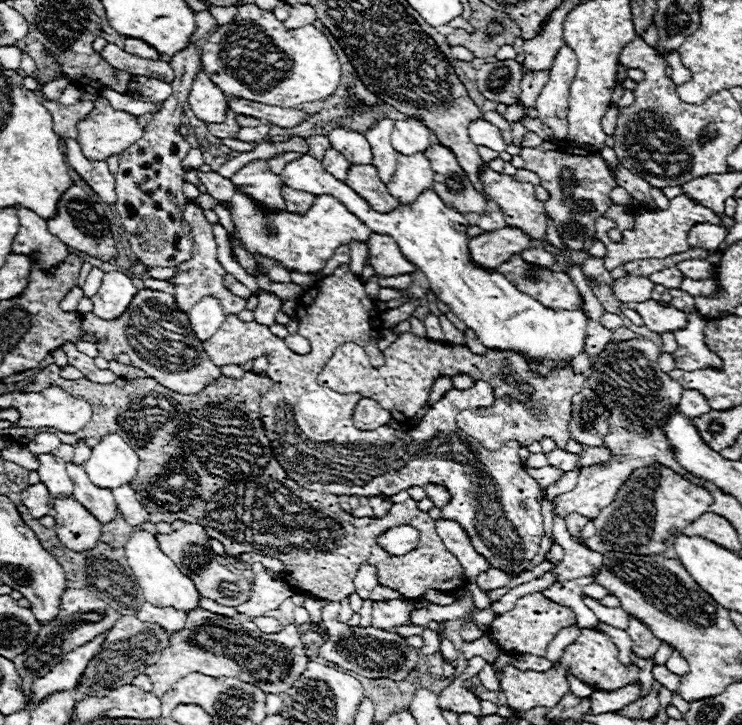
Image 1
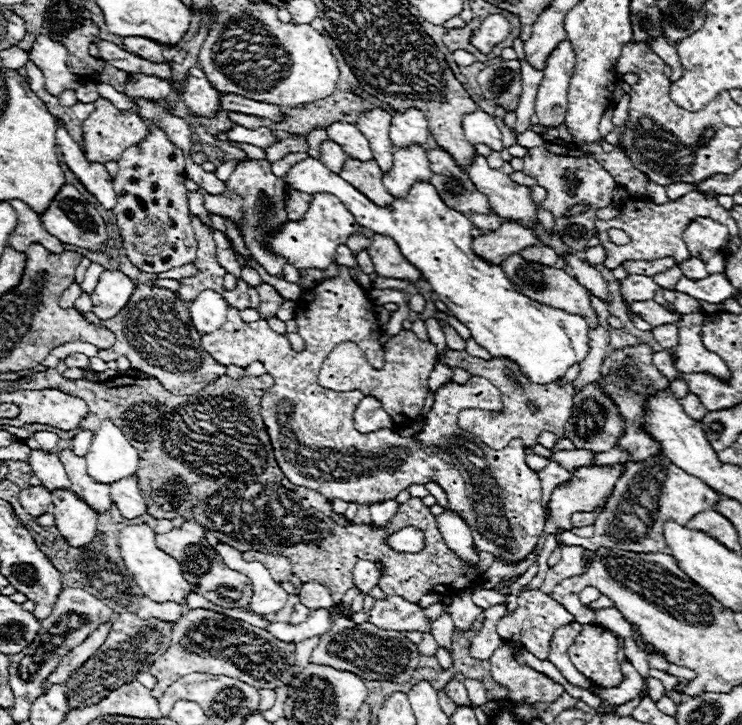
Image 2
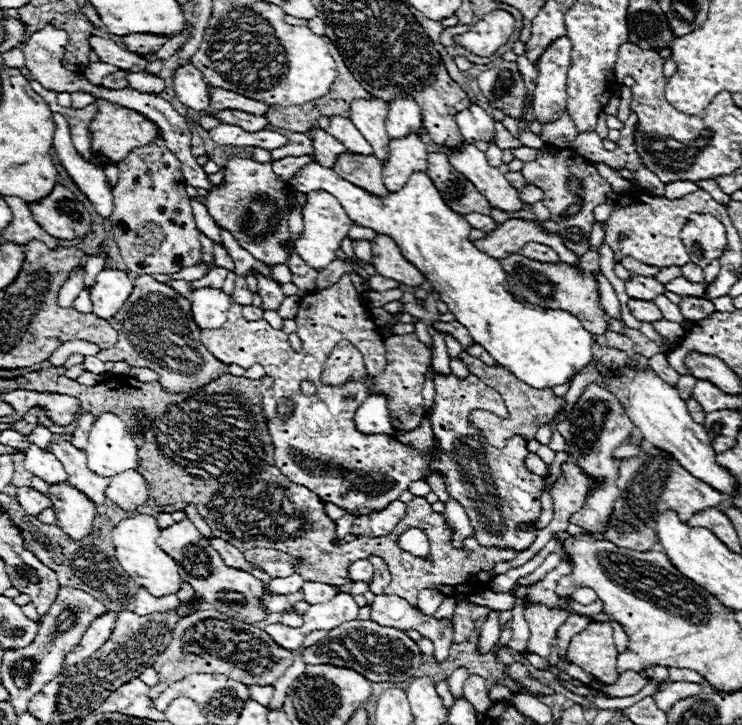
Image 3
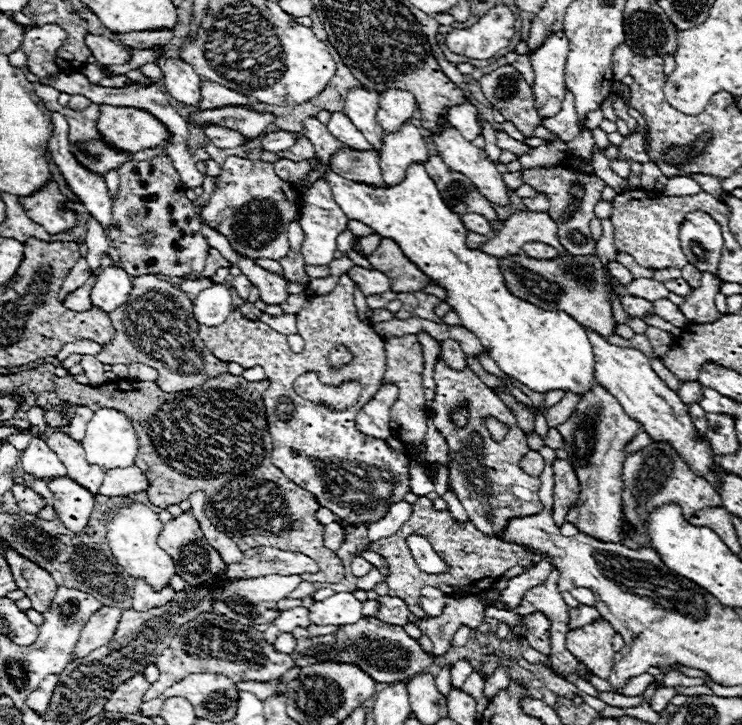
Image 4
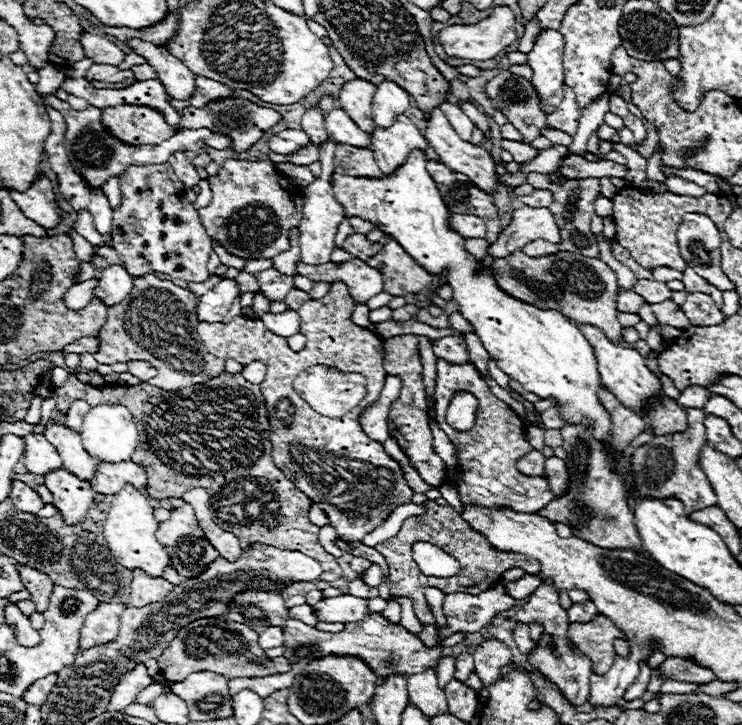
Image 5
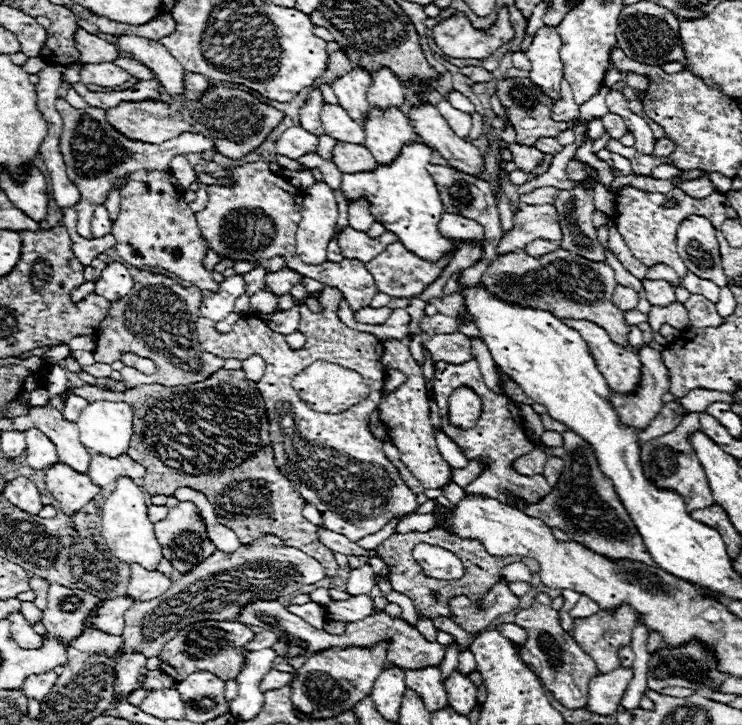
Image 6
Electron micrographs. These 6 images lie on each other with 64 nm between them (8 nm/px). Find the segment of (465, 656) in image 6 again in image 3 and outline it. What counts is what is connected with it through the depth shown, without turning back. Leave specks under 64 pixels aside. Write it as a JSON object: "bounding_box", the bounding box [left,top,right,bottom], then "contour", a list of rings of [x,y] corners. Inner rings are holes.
{"bounding_box":[448,668,468,698],"contour":[[[458,668],[458,670],[454,670],[454,672],[448,676],[448,688],[450,688],[450,692],[452,692],[454,698],[462,698],[462,696],[464,696],[462,684],[464,684],[466,678],[468,678],[466,668]]]}

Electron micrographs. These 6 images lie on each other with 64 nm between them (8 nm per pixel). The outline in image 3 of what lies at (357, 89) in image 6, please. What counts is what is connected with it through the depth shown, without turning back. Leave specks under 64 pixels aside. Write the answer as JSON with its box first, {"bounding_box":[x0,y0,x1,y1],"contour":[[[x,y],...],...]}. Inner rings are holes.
{"bounding_box":[350,98,390,164],"contour":[[[372,98],[368,102],[366,100],[352,102],[350,120],[372,144],[374,156],[382,164],[388,162],[388,146],[390,146],[390,138],[386,134],[386,116],[388,116],[388,104],[380,98]]]}

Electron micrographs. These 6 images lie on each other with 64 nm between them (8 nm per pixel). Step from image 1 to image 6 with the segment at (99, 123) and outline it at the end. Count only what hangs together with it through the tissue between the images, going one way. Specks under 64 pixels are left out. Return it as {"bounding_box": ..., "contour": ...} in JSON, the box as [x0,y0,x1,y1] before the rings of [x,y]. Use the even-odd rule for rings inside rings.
{"bounding_box":[106,84,284,158],"contour":[[[214,84],[212,90],[208,90],[198,100],[198,104],[192,104],[188,100],[176,100],[174,104],[146,100],[118,104],[116,108],[106,110],[106,122],[120,134],[124,134],[128,140],[162,144],[170,138],[176,138],[182,132],[204,132],[206,136],[212,136],[212,140],[216,142],[216,152],[228,158],[242,158],[244,154],[258,148],[264,142],[264,138],[280,124],[282,118],[284,112],[268,104],[262,104],[248,92],[232,90],[222,84]]]}

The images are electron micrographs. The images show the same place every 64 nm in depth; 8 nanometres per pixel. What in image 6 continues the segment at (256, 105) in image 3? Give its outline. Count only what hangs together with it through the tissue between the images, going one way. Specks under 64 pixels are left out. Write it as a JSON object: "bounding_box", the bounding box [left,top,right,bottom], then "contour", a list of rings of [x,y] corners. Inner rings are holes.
{"bounding_box":[182,72,210,102],"contour":[[[188,72],[188,76],[186,76],[186,90],[184,90],[182,96],[184,96],[186,100],[190,100],[190,102],[196,102],[196,100],[200,100],[200,96],[208,90],[208,86],[210,86],[210,80],[208,80],[206,76]]]}

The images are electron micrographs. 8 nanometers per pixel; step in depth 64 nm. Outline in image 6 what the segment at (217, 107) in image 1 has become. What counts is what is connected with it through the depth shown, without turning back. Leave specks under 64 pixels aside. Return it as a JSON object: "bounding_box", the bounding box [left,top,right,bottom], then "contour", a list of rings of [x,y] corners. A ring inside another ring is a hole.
{"bounding_box":[118,36,186,96],"contour":[[[118,36],[118,48],[132,54],[134,60],[146,64],[170,96],[180,96],[184,92],[186,70],[160,42],[140,36]]]}

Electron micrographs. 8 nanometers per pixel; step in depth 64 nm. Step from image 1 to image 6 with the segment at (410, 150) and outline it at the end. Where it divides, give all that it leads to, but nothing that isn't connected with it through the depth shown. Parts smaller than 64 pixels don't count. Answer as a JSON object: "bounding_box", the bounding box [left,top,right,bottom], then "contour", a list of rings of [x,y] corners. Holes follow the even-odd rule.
{"bounding_box":[368,68,406,110],"contour":[[[382,68],[380,72],[372,74],[372,86],[368,90],[370,108],[380,108],[380,110],[402,108],[404,102],[406,102],[404,88],[388,68]]]}

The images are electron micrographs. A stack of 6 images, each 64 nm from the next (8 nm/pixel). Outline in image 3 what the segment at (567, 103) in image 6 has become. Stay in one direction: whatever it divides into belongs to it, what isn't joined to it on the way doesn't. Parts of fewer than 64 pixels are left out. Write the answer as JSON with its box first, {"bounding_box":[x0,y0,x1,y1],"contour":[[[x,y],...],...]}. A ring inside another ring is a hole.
{"bounding_box":[540,112,576,148],"contour":[[[564,112],[560,122],[556,120],[552,124],[542,124],[540,136],[542,136],[542,140],[546,144],[554,144],[558,148],[566,148],[576,138],[576,128],[574,128],[568,112]]]}

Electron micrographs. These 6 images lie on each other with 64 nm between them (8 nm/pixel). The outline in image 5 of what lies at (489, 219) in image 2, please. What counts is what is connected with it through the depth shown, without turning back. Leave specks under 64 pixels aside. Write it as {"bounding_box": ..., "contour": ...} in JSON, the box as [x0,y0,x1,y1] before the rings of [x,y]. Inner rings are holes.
{"bounding_box":[450,214,486,238],"contour":[[[452,214],[450,216],[450,226],[456,228],[464,238],[484,238],[486,236],[486,224],[478,216]]]}

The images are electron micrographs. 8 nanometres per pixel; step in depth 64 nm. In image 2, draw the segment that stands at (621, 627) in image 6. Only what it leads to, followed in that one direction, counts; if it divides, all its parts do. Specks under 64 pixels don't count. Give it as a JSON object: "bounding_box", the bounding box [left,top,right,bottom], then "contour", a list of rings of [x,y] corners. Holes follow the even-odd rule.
{"bounding_box":[568,626,624,688],"contour":[[[584,626],[584,632],[568,648],[568,658],[576,670],[596,686],[614,688],[624,680],[616,660],[616,640],[608,628]]]}

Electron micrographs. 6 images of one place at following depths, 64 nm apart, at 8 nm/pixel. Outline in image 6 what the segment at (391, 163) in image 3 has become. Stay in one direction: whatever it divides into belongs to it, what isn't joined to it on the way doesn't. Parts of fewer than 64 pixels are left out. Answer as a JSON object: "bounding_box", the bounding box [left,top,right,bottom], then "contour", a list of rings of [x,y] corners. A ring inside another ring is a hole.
{"bounding_box":[364,108,422,164],"contour":[[[390,108],[386,116],[382,116],[380,110],[372,110],[364,124],[364,130],[368,136],[366,146],[370,148],[378,164],[390,164],[398,158],[400,150],[406,144],[422,142],[414,126],[410,126],[406,114],[396,108]]]}

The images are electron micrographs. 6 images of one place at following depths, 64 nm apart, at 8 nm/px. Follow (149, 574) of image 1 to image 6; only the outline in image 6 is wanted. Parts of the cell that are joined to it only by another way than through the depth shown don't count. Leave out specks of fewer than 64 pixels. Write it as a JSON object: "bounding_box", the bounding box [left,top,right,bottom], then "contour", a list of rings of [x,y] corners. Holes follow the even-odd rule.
{"bounding_box":[102,478,164,570],"contour":[[[120,478],[116,490],[104,502],[102,536],[106,538],[112,554],[124,564],[140,564],[146,570],[156,570],[160,560],[164,558],[162,548],[154,536],[154,524],[148,520],[146,494],[132,480]]]}

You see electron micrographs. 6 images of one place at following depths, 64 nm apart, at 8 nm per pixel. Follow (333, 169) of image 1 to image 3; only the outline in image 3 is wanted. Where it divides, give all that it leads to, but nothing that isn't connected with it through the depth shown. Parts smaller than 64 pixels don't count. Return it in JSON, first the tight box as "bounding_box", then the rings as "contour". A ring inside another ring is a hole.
{"bounding_box":[310,126,346,168],"contour":[[[316,126],[310,132],[314,138],[314,160],[324,164],[326,168],[334,168],[340,152],[346,152],[346,148],[336,138],[332,138],[328,132]]]}

